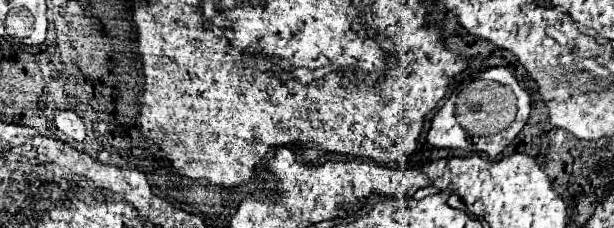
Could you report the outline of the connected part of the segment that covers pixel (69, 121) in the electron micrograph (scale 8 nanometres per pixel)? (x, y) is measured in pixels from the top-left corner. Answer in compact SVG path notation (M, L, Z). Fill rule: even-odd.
M61 110L55 112L53 118L54 127L61 133L63 139L67 139L73 148L81 150L83 140L87 138L87 126L79 113L73 110Z

